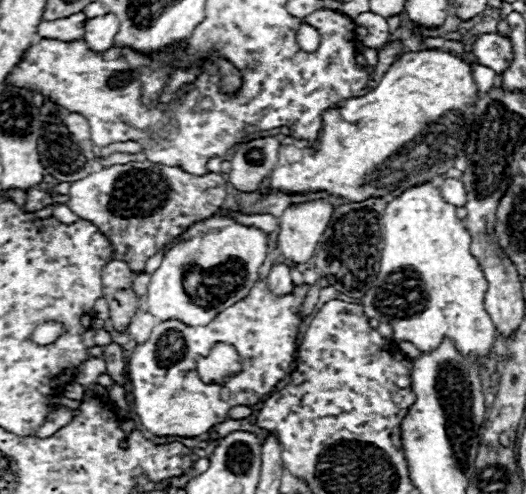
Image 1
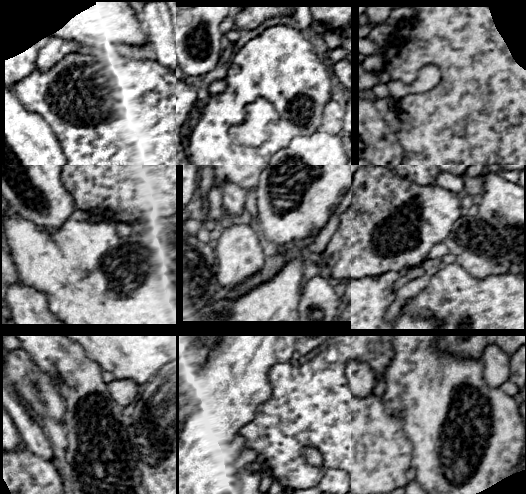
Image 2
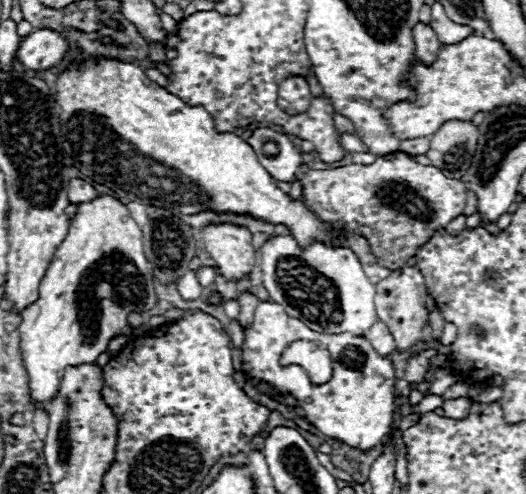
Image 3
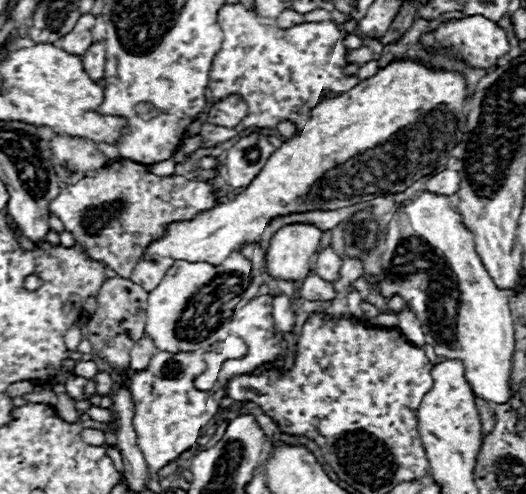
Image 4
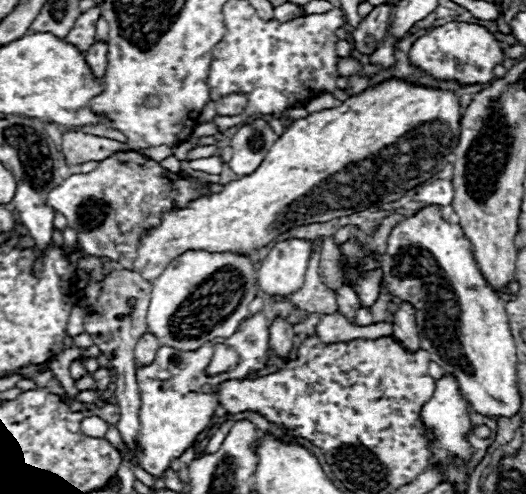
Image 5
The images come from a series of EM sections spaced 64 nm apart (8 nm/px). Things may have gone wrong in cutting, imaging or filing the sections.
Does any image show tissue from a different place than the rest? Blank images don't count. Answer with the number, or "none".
none

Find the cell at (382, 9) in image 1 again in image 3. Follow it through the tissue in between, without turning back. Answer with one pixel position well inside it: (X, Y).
(136, 8)

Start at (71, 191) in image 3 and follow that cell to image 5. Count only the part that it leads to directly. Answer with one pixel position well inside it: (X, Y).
(442, 193)

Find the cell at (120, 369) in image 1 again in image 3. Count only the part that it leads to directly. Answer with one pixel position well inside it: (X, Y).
(415, 367)

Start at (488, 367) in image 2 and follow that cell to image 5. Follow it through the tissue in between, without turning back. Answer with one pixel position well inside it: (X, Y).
(96, 57)

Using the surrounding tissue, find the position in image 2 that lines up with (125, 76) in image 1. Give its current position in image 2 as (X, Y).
(457, 342)

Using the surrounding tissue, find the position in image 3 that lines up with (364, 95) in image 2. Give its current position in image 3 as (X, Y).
(412, 343)

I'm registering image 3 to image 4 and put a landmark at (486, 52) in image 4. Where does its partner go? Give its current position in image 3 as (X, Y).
(42, 61)

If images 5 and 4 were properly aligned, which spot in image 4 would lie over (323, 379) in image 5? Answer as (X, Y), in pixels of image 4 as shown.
(326, 370)

